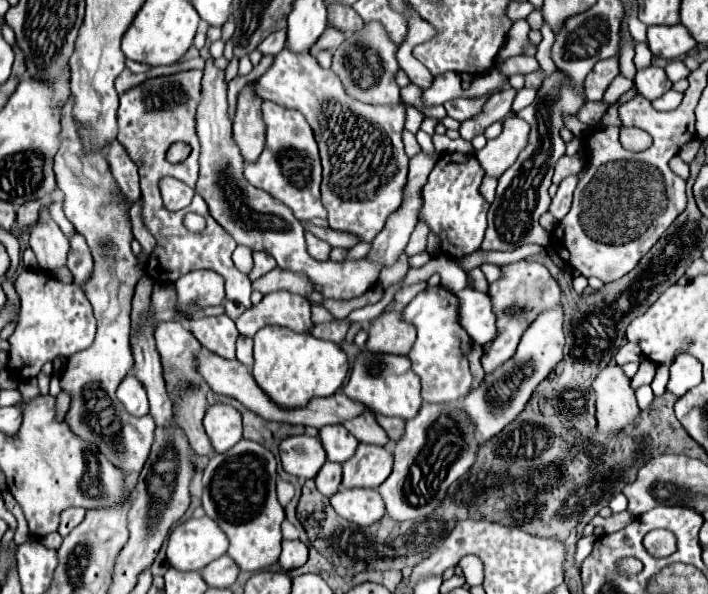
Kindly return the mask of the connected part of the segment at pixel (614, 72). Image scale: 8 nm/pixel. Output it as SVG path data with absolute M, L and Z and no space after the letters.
M616 54L614 58L598 60L594 64L594 68L586 76L586 84L584 84L588 100L602 100L602 94L608 88L608 84L620 74L620 70L618 70L618 58L620 58L620 54Z

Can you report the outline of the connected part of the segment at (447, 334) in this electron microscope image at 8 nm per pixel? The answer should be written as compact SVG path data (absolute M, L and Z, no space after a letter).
M428 286L402 310L402 318L418 330L416 344L408 358L412 362L412 370L422 380L424 402L456 402L466 396L472 386L472 374L466 358L472 340L462 326L458 330L458 298L442 286Z

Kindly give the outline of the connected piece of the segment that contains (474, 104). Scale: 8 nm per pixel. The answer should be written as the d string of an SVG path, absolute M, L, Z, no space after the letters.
M488 97L481 98L457 98L450 100L450 102L444 102L444 108L448 112L450 118L458 120L458 122L464 122L466 118L478 114L482 110Z

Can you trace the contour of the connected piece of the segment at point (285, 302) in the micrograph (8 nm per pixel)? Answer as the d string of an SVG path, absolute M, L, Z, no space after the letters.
M286 290L270 292L260 304L248 308L236 320L236 326L244 336L254 336L262 326L268 324L288 326L294 332L308 332L312 326L310 302L304 296L290 294Z

